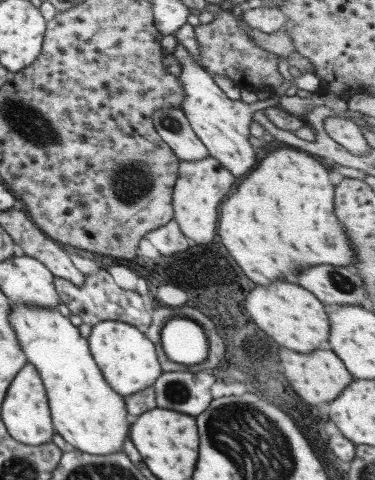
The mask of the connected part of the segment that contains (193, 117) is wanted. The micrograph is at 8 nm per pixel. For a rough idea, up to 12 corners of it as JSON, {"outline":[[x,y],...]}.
{"outline":[[183,46],[181,106],[194,135],[240,180],[256,164],[252,105],[228,100]]}

